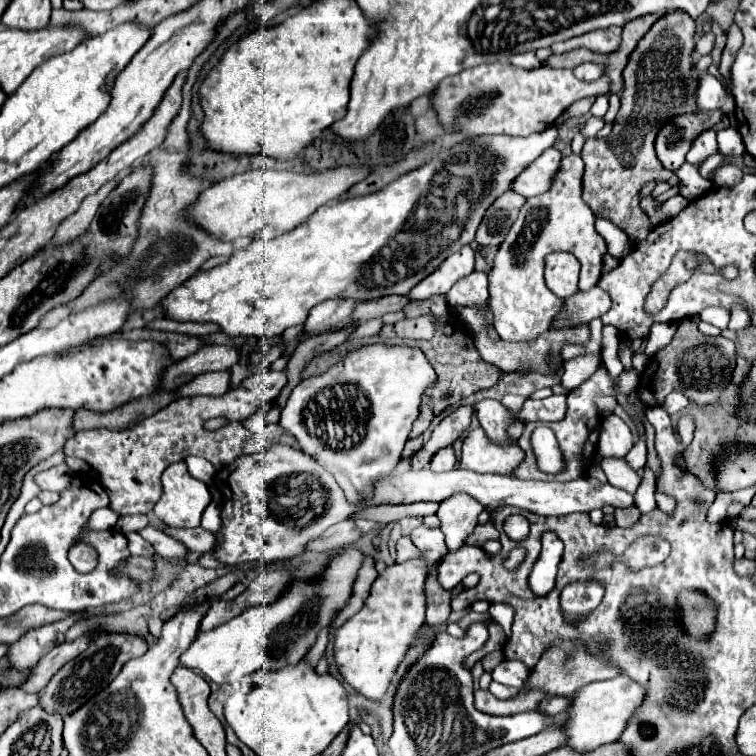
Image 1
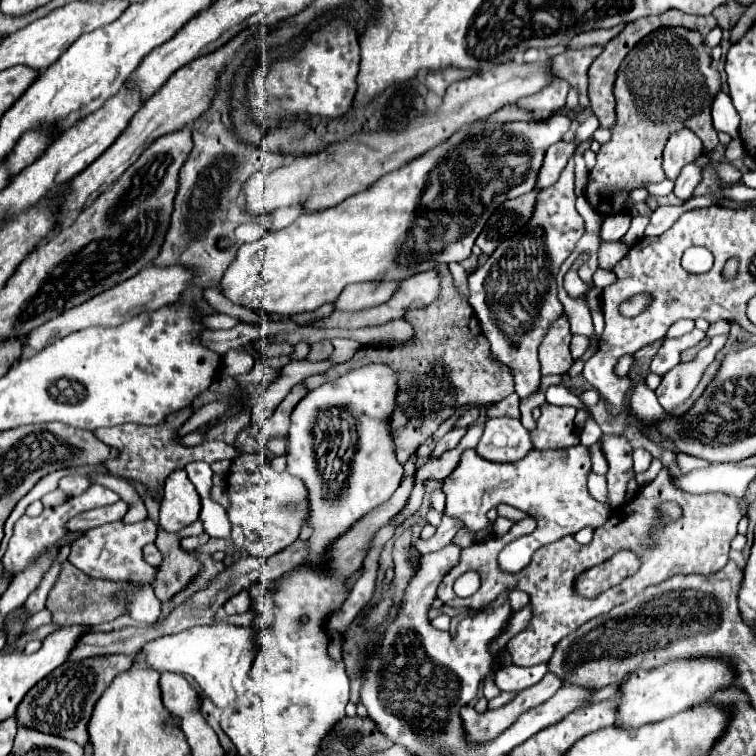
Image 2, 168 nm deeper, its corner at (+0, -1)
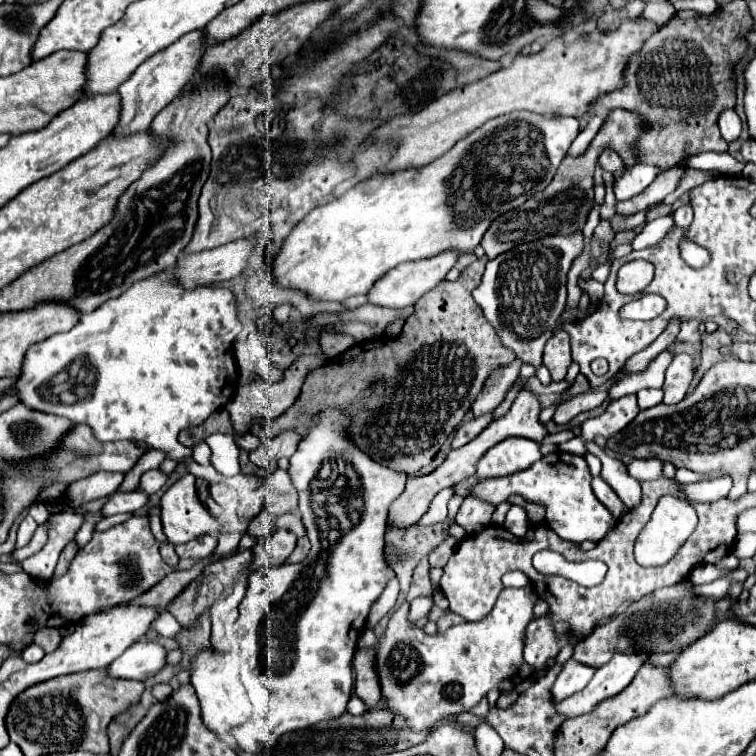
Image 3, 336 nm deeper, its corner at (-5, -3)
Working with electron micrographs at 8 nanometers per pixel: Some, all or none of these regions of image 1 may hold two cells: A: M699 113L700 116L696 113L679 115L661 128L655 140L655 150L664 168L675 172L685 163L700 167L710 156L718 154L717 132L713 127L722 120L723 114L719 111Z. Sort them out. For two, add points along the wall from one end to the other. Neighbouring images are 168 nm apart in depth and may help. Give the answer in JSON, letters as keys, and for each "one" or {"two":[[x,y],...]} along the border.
{"A":{"two":[[712,129],[705,130],[691,144],[684,158],[685,162]]}}

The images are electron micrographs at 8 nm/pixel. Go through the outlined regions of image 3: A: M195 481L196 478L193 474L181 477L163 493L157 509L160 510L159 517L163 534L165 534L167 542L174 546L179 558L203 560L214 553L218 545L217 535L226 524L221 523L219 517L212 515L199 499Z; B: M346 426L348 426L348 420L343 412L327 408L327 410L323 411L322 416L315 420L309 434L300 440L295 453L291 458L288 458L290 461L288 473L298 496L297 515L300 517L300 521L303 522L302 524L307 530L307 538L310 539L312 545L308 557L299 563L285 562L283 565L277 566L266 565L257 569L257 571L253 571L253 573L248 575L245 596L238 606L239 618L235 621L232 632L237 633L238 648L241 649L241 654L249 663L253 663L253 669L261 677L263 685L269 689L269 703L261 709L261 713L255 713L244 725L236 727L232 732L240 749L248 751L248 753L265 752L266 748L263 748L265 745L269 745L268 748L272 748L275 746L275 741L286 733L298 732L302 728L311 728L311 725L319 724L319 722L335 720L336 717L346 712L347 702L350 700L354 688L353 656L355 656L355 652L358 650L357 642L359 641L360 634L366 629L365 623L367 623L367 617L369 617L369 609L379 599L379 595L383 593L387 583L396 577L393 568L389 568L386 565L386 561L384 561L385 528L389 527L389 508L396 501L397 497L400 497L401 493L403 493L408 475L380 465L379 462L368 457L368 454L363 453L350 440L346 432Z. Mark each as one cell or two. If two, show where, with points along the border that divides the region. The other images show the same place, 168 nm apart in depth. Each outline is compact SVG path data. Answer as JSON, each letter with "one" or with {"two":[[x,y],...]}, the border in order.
{"A":{"two":[[216,536],[214,534],[202,534],[174,546]]},"B":"one"}

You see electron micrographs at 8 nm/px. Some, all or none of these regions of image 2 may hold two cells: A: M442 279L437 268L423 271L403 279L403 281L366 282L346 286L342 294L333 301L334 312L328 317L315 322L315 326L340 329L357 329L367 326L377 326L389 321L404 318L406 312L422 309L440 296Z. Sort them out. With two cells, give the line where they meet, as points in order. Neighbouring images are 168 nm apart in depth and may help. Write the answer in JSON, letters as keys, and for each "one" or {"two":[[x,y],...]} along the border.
{"A":{"two":[[401,281],[391,296],[380,304],[356,311],[334,311]]}}

